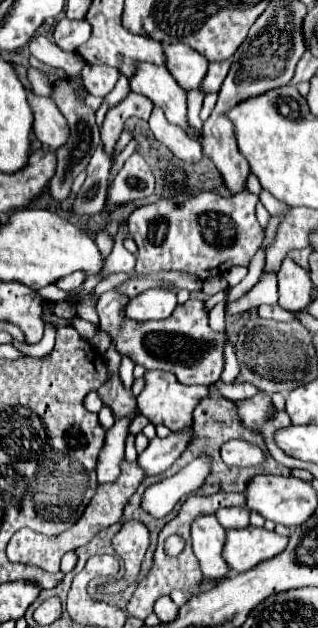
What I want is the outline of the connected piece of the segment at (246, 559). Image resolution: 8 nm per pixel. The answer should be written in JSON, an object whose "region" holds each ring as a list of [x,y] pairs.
{"region":[[[250,524],[246,528],[226,532],[226,546],[222,548],[222,558],[226,558],[226,564],[232,570],[246,572],[258,562],[280,554],[286,544],[286,536]]]}

